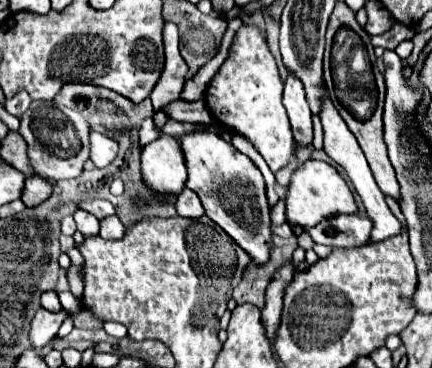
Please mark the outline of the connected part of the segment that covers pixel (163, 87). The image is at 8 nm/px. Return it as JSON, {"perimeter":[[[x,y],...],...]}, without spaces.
{"perimeter":[[[165,23],[163,43],[165,43],[165,69],[155,89],[149,95],[153,103],[153,111],[159,111],[165,105],[179,99],[185,85],[185,73],[187,73],[187,63],[179,55],[179,33],[175,25]]]}

